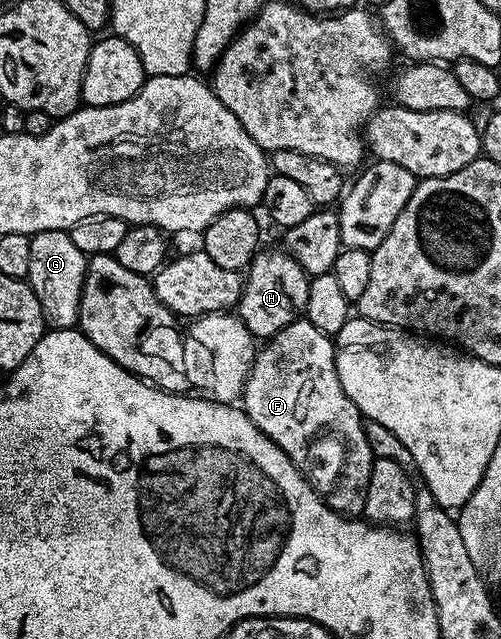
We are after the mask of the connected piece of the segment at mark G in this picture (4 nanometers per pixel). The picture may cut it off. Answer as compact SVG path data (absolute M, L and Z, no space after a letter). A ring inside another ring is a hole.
M65 229L40 231L30 237L32 260L28 267L29 283L36 299L40 299L42 320L50 329L73 329L78 323L80 295L86 278L87 254L72 243L69 232Z

